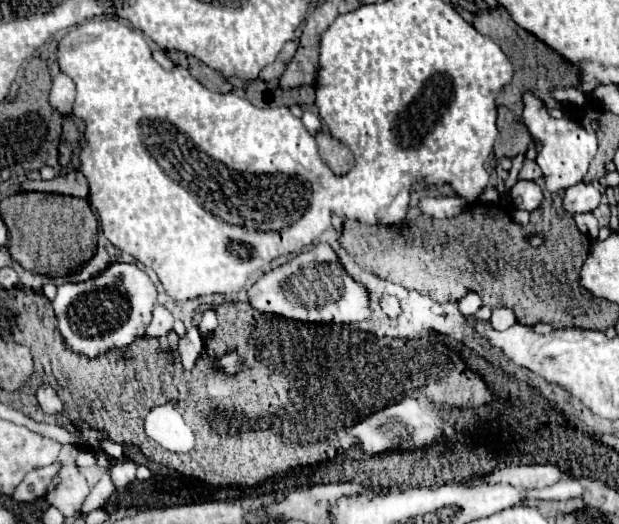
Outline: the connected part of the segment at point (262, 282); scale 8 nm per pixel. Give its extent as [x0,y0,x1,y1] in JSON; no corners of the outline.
[248,244,370,324]

